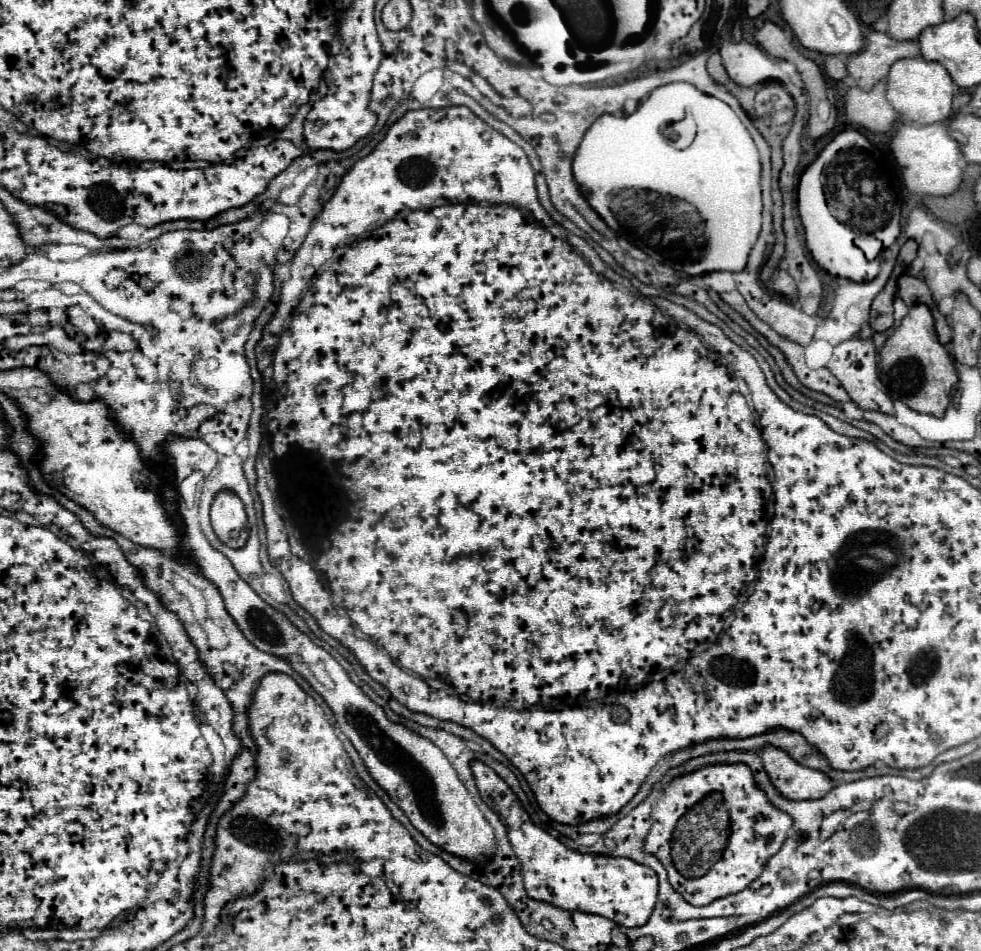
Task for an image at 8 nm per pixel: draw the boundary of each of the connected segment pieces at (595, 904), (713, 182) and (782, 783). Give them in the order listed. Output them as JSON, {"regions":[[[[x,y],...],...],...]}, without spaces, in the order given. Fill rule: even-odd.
{"regions":[[[[523,816],[523,826],[519,830],[509,828],[509,842],[515,856],[521,860],[525,890],[533,900],[541,900],[571,912],[579,910],[599,914],[617,926],[627,928],[643,926],[649,920],[657,900],[657,876],[651,868],[629,858],[579,854],[563,846],[545,830],[537,828],[529,816]]],[[[685,82],[655,88],[629,116],[599,116],[577,148],[573,176],[579,186],[589,190],[589,204],[611,230],[643,250],[651,260],[687,276],[701,276],[717,270],[741,272],[761,232],[761,162],[749,132],[725,102],[707,96]],[[685,108],[691,110],[697,122],[697,136],[689,148],[677,150],[665,140],[663,128],[665,124],[681,118],[681,110]]],[[[767,746],[761,752],[763,768],[777,788],[777,792],[787,800],[813,800],[825,796],[835,784],[823,772],[805,768],[793,762],[783,750]]]]}

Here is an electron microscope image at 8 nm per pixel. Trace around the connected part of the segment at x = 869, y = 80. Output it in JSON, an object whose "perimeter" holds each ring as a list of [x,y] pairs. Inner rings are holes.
{"perimeter":[[[871,32],[865,38],[863,50],[847,60],[847,70],[861,90],[871,90],[875,82],[887,76],[895,60],[915,56],[919,56],[915,40],[895,40],[885,32]]]}

